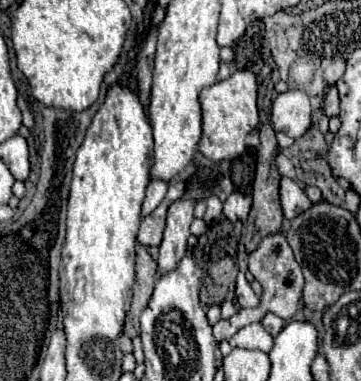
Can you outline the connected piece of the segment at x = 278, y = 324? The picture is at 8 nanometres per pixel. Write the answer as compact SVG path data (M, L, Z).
M266 314L264 320L262 320L262 324L264 324L264 328L274 336L274 334L278 334L278 330L282 330L284 320L278 320L274 314Z

